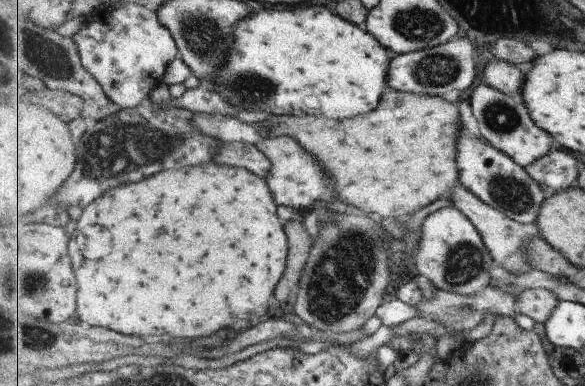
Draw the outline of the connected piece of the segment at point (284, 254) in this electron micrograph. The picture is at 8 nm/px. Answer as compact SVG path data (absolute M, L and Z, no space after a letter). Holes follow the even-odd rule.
M207 163L207 165L195 165L189 169L171 169L163 171L155 177L149 177L145 181L133 183L133 185L123 185L119 189L113 189L111 193L105 193L105 197L98 197L83 209L81 217L78 219L75 232L71 236L70 255L73 265L75 265L75 275L78 281L79 313L77 320L82 324L93 327L105 327L112 331L121 331L127 335L173 335L177 339L199 339L213 335L215 331L233 325L235 321L249 321L263 315L270 314L269 297L273 295L279 279L285 275L285 265L288 262L288 252L290 245L288 237L283 231L285 222L277 217L277 203L273 201L271 189L267 187L263 177L257 177L255 173L243 169L243 167L227 167L227 165L217 165L217 163ZM89 245L93 249L99 249L101 257L89 257Z

